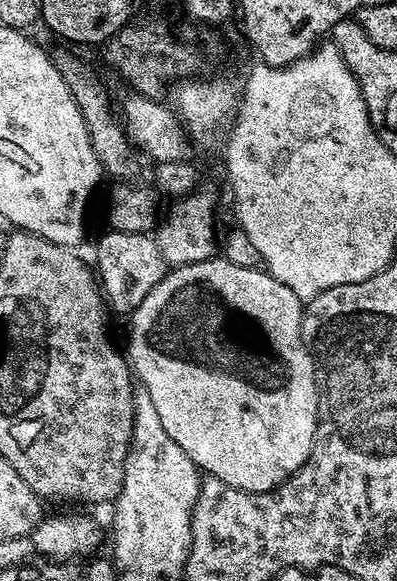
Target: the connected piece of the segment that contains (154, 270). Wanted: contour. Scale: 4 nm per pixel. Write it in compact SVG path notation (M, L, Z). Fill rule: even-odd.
M105 231L105 236L96 244L96 264L94 272L107 307L113 313L128 312L134 314L142 302L146 302L146 294L160 284L166 275L166 265L162 258L162 250L158 250L155 239L149 233ZM113 308L113 309L112 309Z

